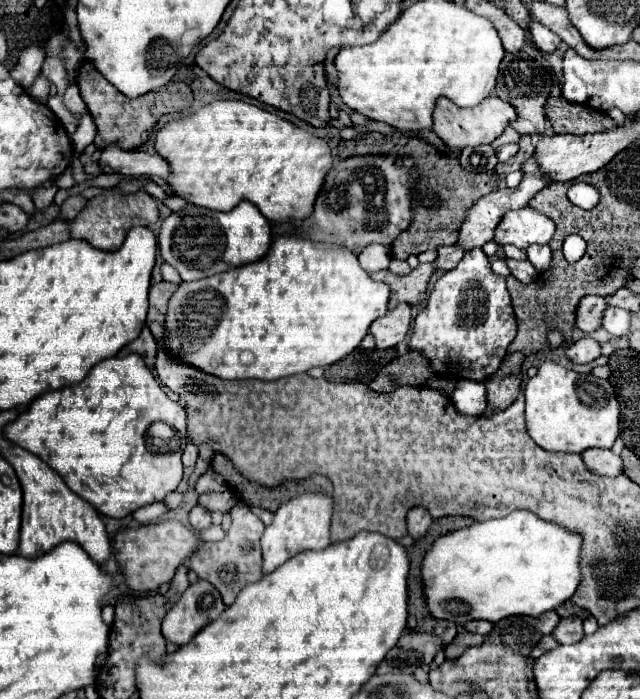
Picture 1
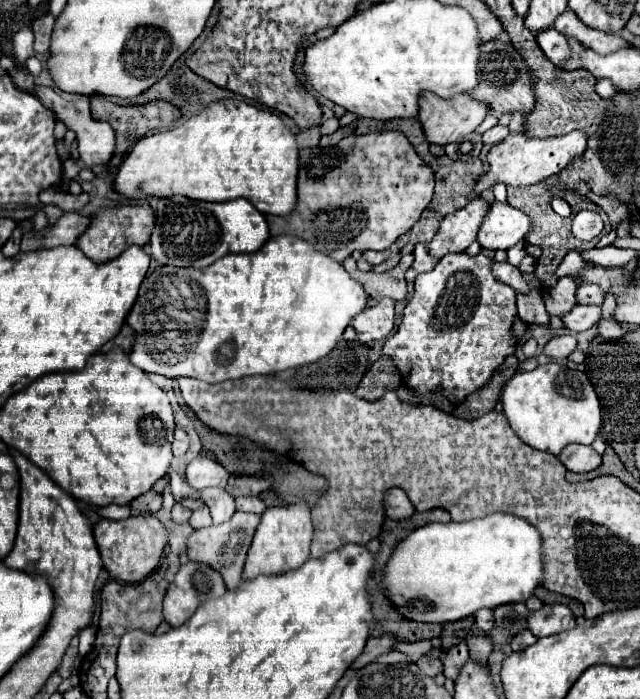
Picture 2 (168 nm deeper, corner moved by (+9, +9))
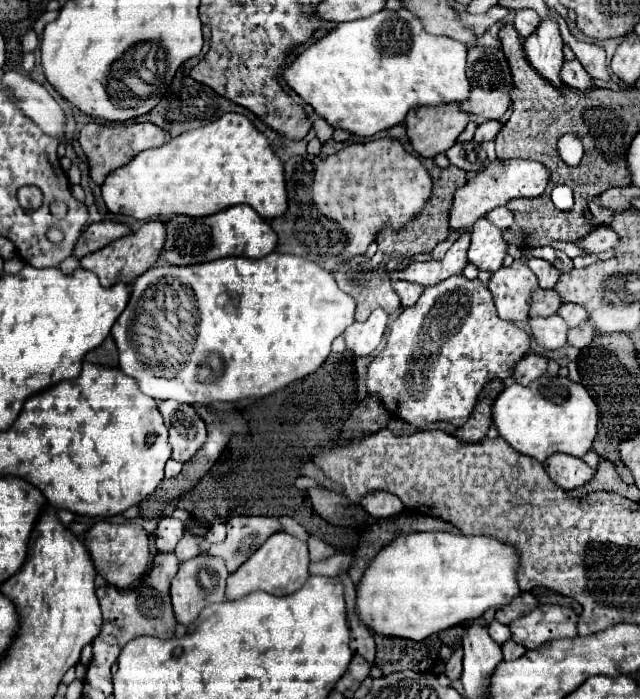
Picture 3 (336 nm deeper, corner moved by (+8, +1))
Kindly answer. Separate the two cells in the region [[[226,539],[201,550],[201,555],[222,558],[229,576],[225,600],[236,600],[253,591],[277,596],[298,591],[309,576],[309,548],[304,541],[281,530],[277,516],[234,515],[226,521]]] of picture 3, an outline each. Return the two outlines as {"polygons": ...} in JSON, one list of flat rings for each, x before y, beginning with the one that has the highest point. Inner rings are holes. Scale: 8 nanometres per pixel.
{"polygons":[[[234,515,226,521,226,539,201,550,201,555,222,558,229,574,244,562,273,533,281,530,277,516]],[[277,531,270,535,235,573,229,574,225,600,240,599,253,591,265,591,277,596,291,595,307,581,309,563,311,562,307,544,286,531]]]}

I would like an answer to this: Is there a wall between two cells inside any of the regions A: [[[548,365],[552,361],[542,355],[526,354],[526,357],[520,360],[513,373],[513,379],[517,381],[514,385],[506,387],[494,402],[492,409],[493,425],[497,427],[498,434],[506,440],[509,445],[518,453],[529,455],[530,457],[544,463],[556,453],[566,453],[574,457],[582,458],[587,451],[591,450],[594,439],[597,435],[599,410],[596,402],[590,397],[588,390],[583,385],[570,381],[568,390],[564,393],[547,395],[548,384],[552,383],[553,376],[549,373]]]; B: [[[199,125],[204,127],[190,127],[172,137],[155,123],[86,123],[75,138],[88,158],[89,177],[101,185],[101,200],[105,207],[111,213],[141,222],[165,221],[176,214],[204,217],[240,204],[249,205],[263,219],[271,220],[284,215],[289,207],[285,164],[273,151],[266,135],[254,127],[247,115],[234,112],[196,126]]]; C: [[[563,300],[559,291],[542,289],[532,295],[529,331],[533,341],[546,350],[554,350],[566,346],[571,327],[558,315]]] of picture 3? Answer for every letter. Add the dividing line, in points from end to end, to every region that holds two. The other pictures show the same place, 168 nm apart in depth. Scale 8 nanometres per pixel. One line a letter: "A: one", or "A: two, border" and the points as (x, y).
A: two, border (548, 373), (527, 384), (522, 385), (517, 382)
B: two, border (172, 137), (160, 146), (146, 148), (136, 154), (116, 168), (101, 186)
C: two, border (557, 314), (546, 317), (532, 316), (530, 318)

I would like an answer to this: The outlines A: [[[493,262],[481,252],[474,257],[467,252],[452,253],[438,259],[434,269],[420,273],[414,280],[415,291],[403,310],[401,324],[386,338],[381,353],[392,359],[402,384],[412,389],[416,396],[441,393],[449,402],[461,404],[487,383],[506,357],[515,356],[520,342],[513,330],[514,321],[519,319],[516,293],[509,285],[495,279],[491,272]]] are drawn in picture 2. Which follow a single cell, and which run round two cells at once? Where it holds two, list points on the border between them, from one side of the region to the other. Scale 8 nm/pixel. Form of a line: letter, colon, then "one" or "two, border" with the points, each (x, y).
A: one

